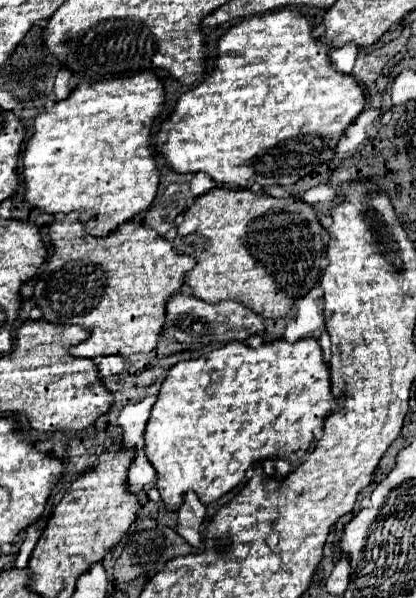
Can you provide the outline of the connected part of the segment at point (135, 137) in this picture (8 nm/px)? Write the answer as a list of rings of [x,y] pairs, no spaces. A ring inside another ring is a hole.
[[[155,74],[77,84],[69,98],[35,118],[33,132],[23,150],[25,202],[47,214],[79,212],[79,220],[87,222],[87,234],[91,236],[107,236],[119,224],[147,210],[159,184],[151,150],[151,122],[161,112],[161,106],[163,86]]]

